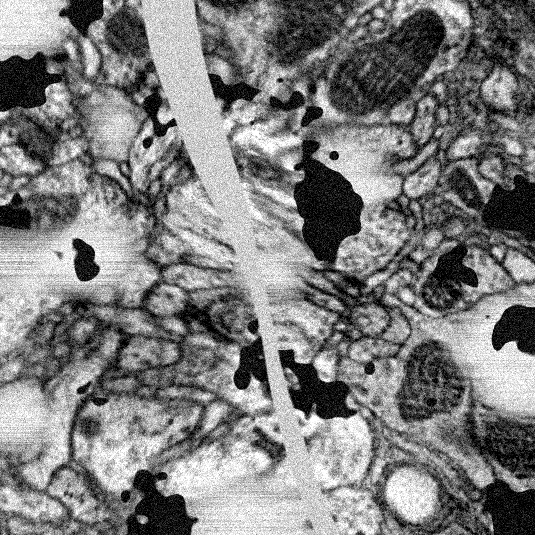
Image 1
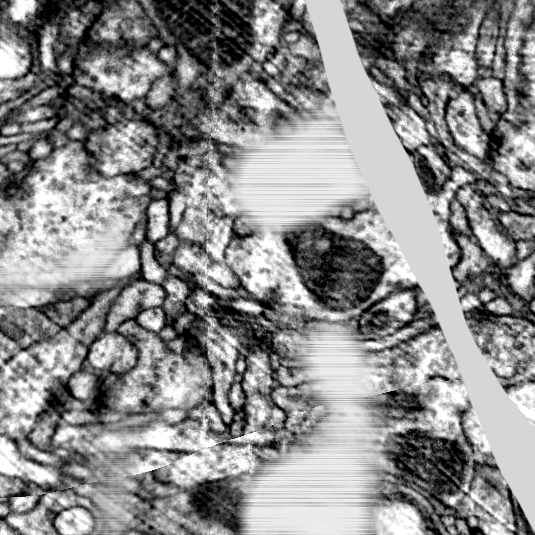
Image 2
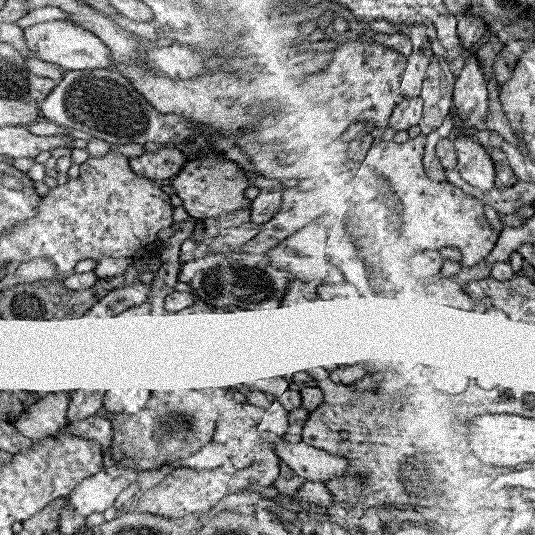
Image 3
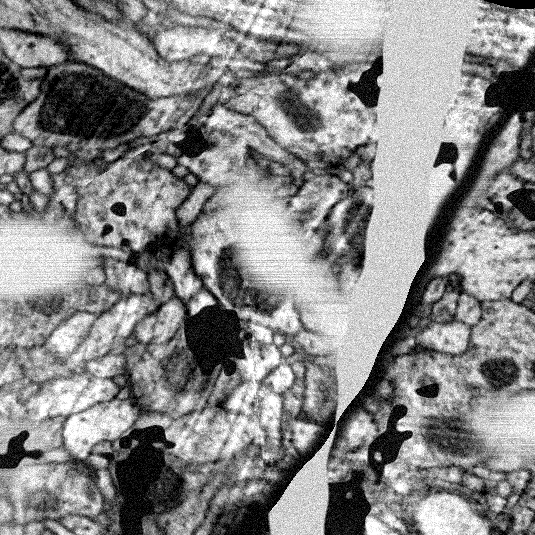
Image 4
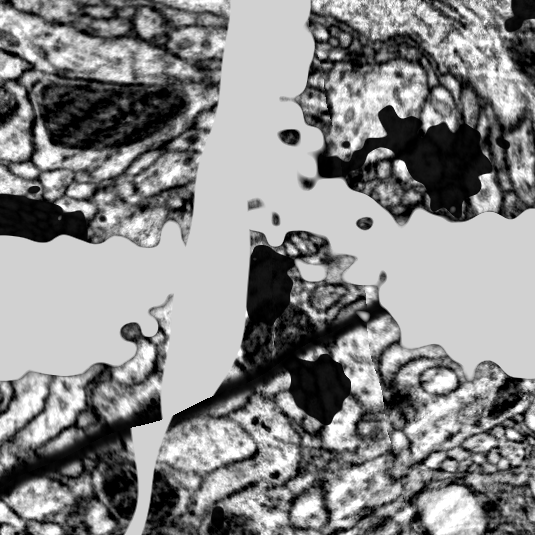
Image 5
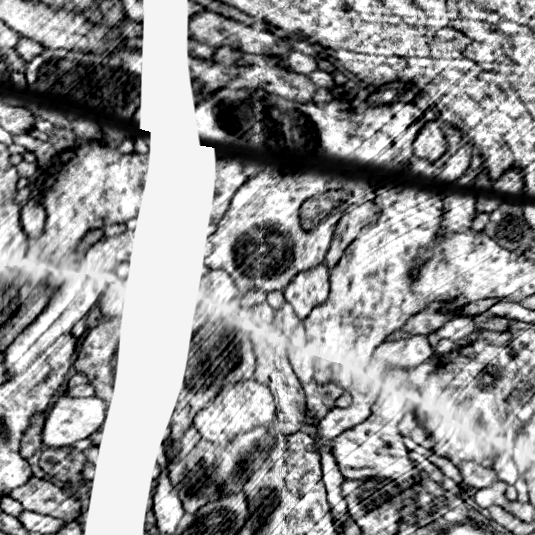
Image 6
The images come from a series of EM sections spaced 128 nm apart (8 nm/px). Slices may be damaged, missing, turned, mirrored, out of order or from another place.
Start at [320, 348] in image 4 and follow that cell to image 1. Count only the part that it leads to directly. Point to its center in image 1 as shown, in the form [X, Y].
[366, 350]

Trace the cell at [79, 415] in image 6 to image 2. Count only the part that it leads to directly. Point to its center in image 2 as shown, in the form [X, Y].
[189, 436]

